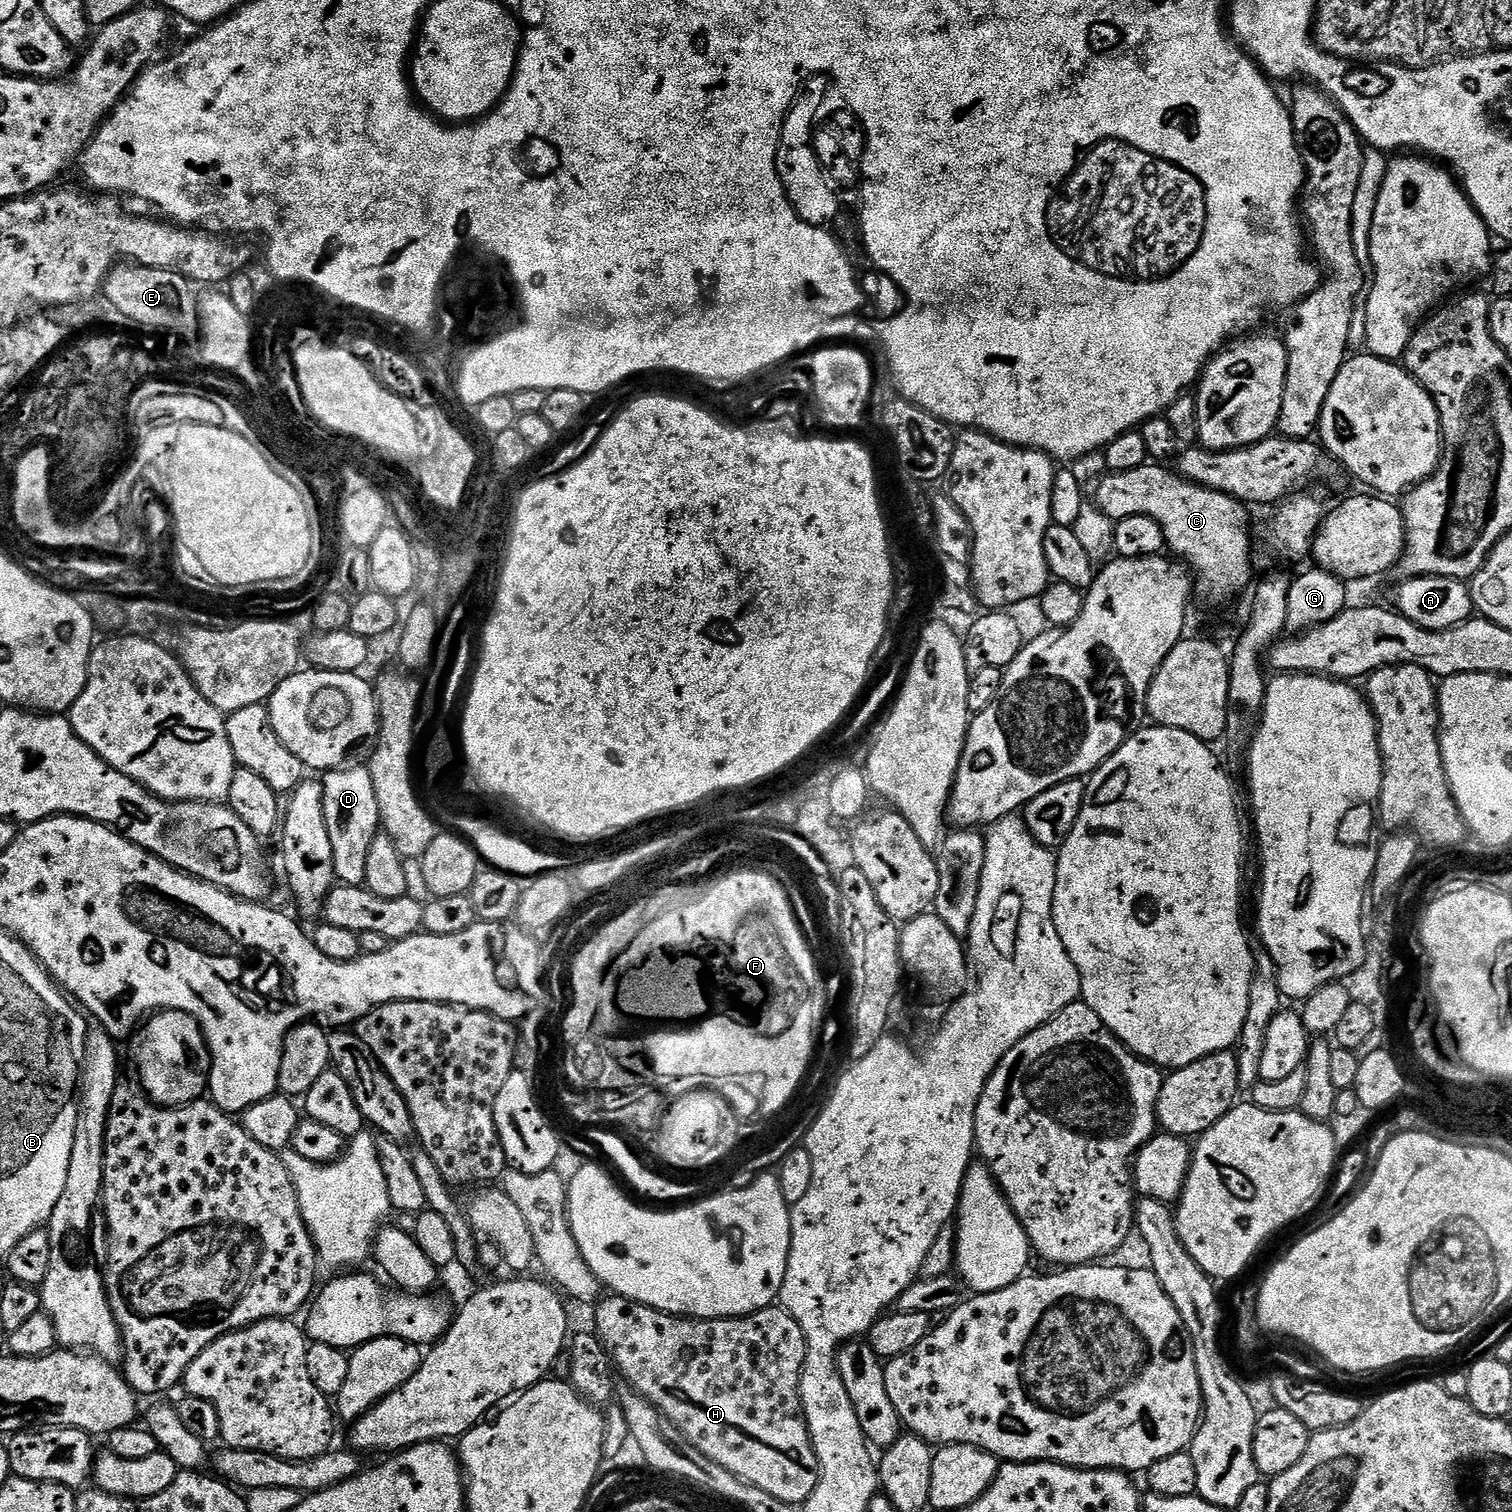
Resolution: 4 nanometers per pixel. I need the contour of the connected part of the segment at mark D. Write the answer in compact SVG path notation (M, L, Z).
M364 766L342 767L335 771L325 771L322 783L326 830L330 830L330 846L334 846L336 879L344 886L363 885L366 878L366 854L370 854L370 842L374 842L381 827L371 776Z

